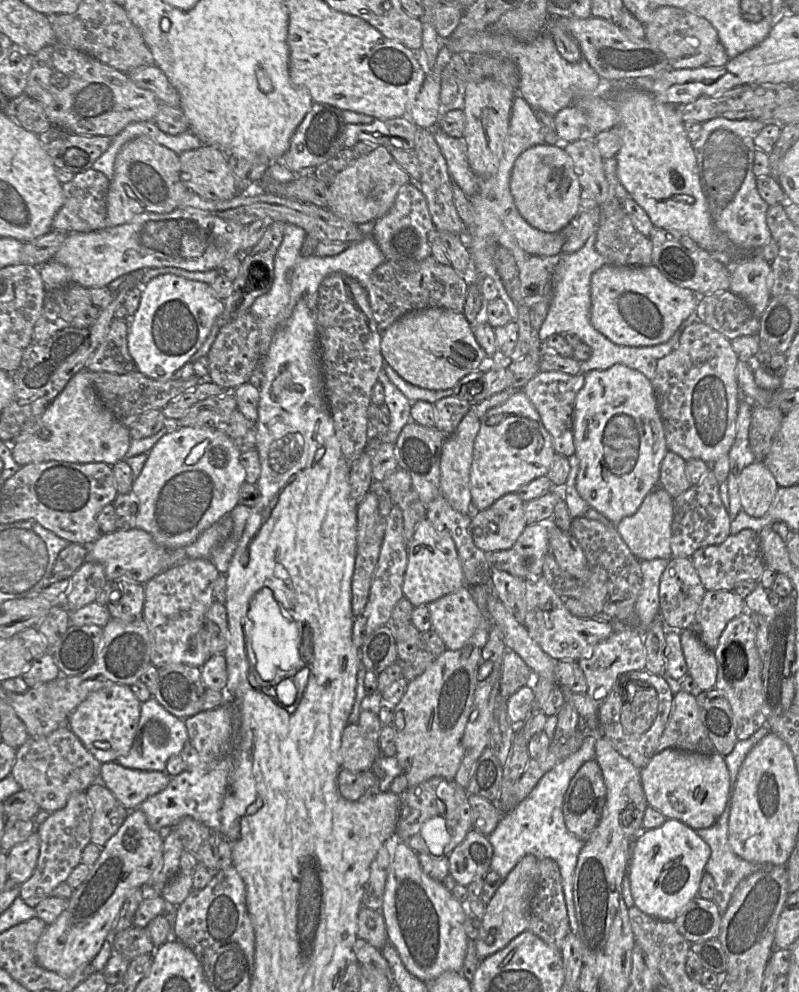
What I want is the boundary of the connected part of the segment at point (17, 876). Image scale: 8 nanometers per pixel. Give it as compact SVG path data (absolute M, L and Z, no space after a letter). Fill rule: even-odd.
M34 830L27 839L15 845L7 853L7 873L8 878L21 885L31 877L37 864L40 849L40 837Z

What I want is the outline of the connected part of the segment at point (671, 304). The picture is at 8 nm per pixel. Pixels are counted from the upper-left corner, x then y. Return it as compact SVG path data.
M605 264L590 280L590 322L617 345L644 347L666 342L695 310L699 296L670 282L653 264Z

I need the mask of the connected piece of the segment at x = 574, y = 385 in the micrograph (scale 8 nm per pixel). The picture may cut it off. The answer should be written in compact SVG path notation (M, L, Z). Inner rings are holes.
M539 371L522 391L540 416L543 426L552 437L557 454L569 457L575 453L573 419L576 395L584 385L584 374L570 375L559 371Z

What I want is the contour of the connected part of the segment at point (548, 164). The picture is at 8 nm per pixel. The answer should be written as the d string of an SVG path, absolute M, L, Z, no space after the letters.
M539 144L522 152L512 168L510 192L525 221L543 232L563 229L580 211L581 186L570 156L557 146Z

